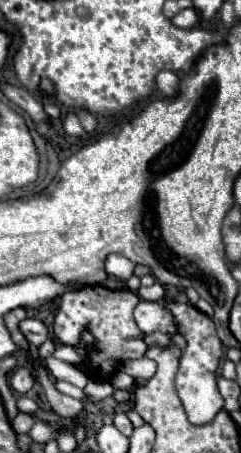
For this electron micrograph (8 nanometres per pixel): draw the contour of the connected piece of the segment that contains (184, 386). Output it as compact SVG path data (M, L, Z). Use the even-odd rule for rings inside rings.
M165 302L163 306L171 312L177 326L177 334L181 334L187 342L179 358L179 370L175 376L177 394L185 406L189 422L197 426L207 424L223 408L223 396L217 390L217 370L219 370L221 354L223 354L223 344L217 336L215 322L187 302Z

